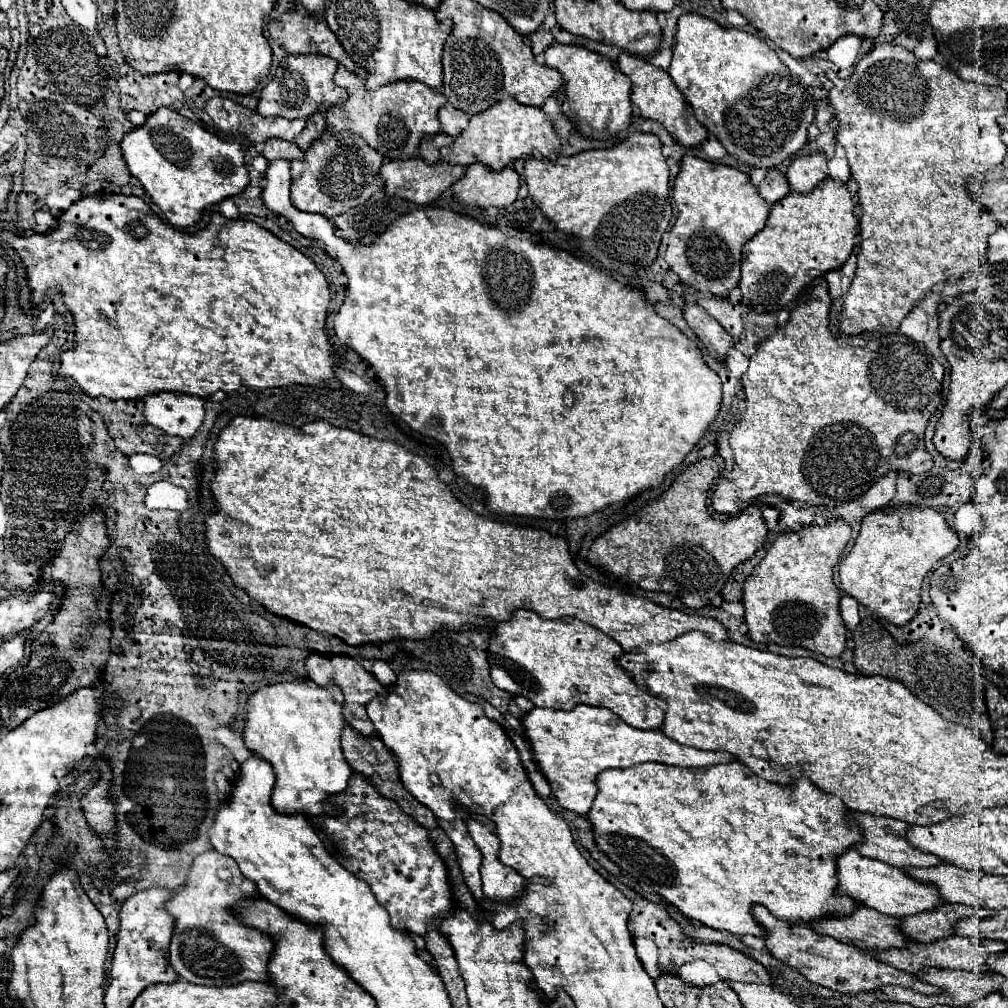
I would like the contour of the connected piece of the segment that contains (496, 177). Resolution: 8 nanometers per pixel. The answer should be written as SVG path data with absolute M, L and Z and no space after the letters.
M473 164L467 168L465 176L451 186L451 190L453 198L465 206L507 208L517 200L517 184L519 174L513 168L495 172L487 166Z

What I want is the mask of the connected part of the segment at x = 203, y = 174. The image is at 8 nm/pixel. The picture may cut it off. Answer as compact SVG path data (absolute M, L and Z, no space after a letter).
M159 108L147 116L145 124L127 132L121 140L121 152L129 172L143 184L165 218L179 228L195 224L203 208L239 194L249 184L237 140L219 138L171 108Z

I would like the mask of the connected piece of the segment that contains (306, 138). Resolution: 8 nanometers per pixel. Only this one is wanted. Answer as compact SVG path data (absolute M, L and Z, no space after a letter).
M313 114L313 118L307 118L305 130L293 142L297 146L301 146L301 150L307 150L307 146L311 146L317 138L321 138L323 132L325 132L325 118L323 118L323 114Z

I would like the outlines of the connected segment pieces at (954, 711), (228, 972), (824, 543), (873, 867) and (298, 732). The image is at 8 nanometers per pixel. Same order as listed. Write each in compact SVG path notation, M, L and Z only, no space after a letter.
M865 618L851 632L855 640L855 668L863 676L887 676L905 684L921 702L929 704L937 710L945 720L967 726L977 732L977 736L991 746L993 744L993 728L989 720L989 712L985 706L985 680L973 672L973 668L959 656L945 652L933 644L913 644L913 646L897 646L891 634L883 628L877 618Z
M207 850L193 860L185 884L165 904L165 910L175 920L169 962L179 974L179 980L203 986L233 986L245 980L267 980L271 938L259 930L243 928L229 914L229 908L237 900L257 894L257 886L241 874L233 858L217 850Z
M843 520L777 536L767 550L767 558L755 566L743 584L745 624L753 642L803 646L823 656L839 656L845 650L847 630L839 616L839 590L833 582L833 566L839 562L849 536L851 528Z
M847 850L837 858L837 878L839 884L835 890L841 890L841 894L849 898L857 898L859 904L869 906L873 910L879 910L881 914L889 916L911 916L925 910L931 910L939 906L943 900L939 898L939 892L931 884L917 882L909 878L903 870L897 870L895 866L889 866L885 862L865 858L857 850Z
M295 678L279 684L269 684L265 688L259 688L249 694L247 698L247 708L245 708L245 730L243 730L243 740L245 746L259 754L261 758L269 760L277 772L277 782L273 788L273 808L279 812L299 812L299 814L337 814L337 808L323 804L327 796L343 792L347 788L347 780L351 776L351 768L345 762L345 756L341 752L341 742L339 734L345 726L343 714L343 694L337 684L329 682L325 686L317 686L311 678Z

